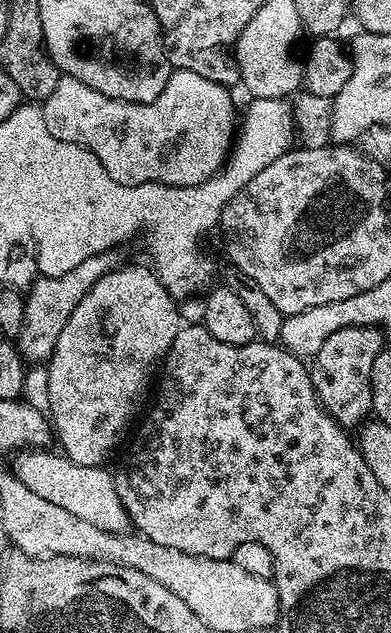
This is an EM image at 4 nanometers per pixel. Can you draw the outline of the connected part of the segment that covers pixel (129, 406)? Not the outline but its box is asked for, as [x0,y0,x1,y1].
[47,265,181,466]

